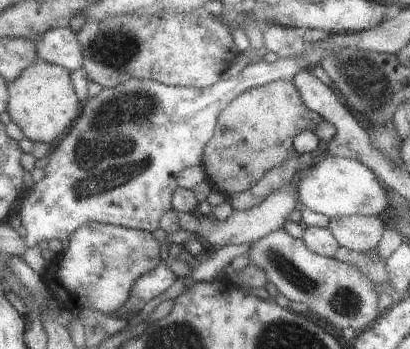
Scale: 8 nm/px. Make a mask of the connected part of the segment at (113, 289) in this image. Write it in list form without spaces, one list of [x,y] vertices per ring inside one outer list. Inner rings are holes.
[[[86,222],[68,236],[66,249],[56,254],[40,279],[59,308],[73,315],[81,309],[110,315],[126,301],[134,282],[162,262],[160,245],[144,230]]]

